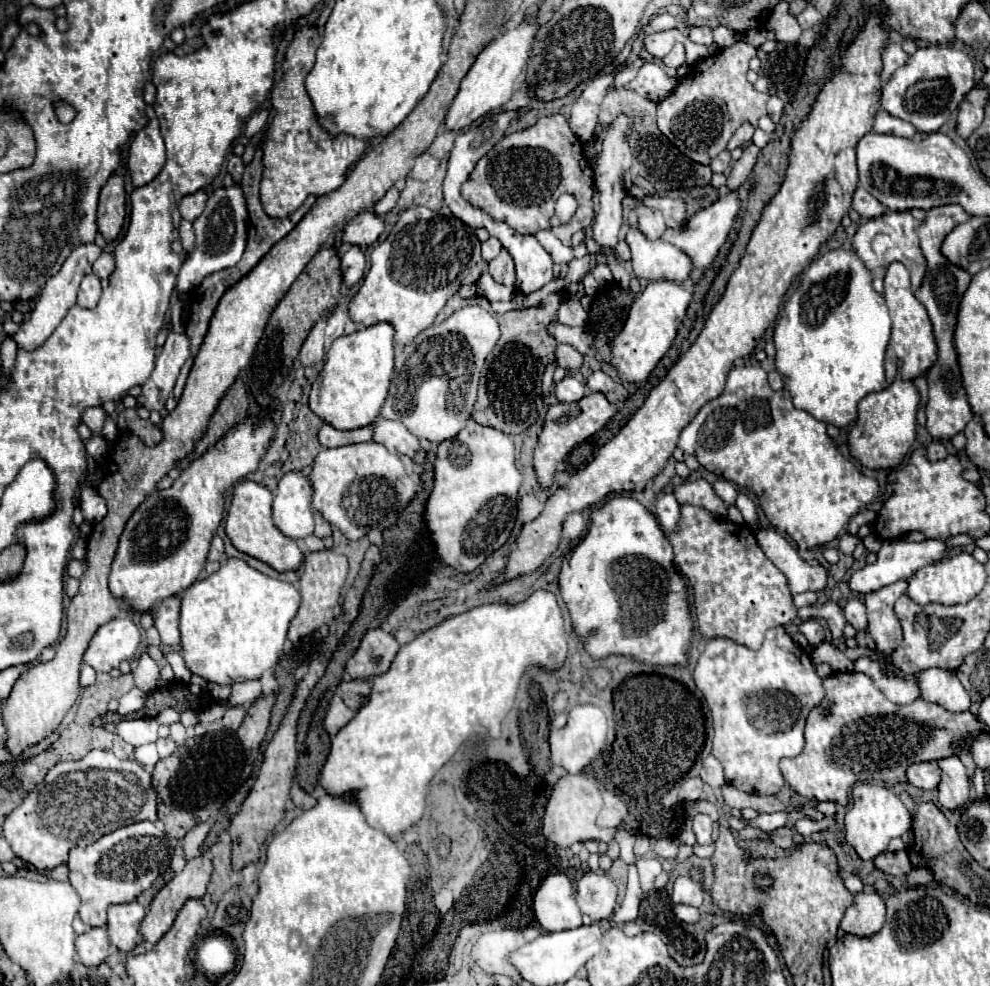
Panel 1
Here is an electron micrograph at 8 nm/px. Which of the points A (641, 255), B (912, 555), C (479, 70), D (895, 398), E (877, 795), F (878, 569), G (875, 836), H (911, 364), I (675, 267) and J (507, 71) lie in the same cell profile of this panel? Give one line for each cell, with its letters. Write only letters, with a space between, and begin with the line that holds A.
A I
B F
C J
D
E G
H

